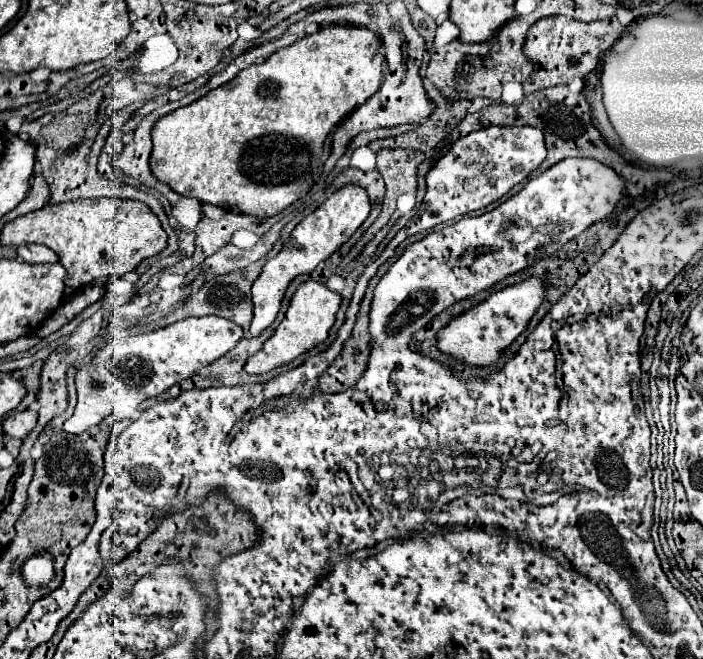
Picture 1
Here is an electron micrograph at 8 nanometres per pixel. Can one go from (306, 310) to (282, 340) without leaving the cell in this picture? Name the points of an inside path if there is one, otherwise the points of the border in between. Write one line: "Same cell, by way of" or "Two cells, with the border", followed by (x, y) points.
Same cell, by way of (292, 340)

